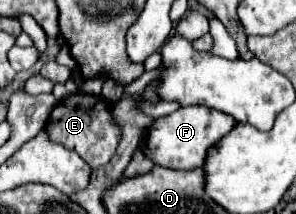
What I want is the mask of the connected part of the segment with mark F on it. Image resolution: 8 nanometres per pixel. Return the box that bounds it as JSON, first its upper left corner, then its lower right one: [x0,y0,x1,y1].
[145,105,237,169]

